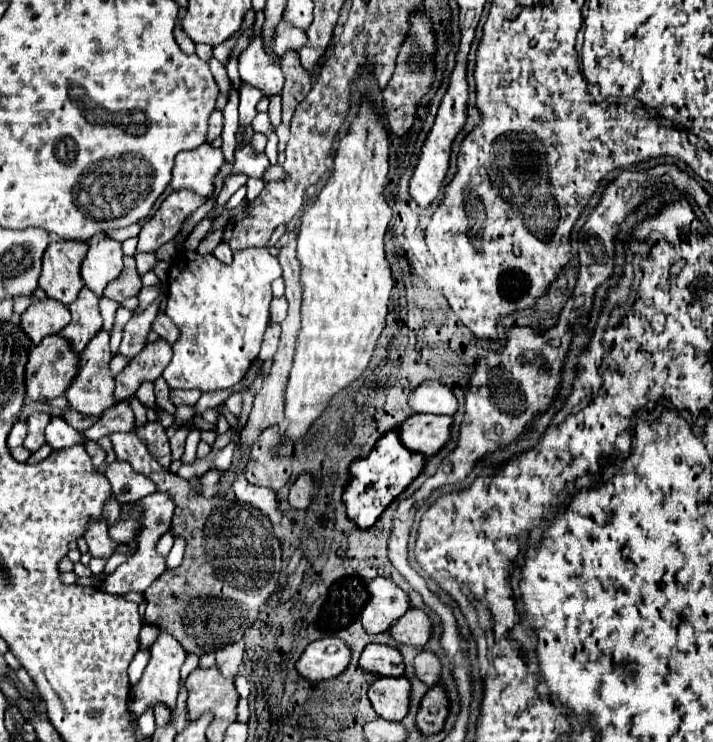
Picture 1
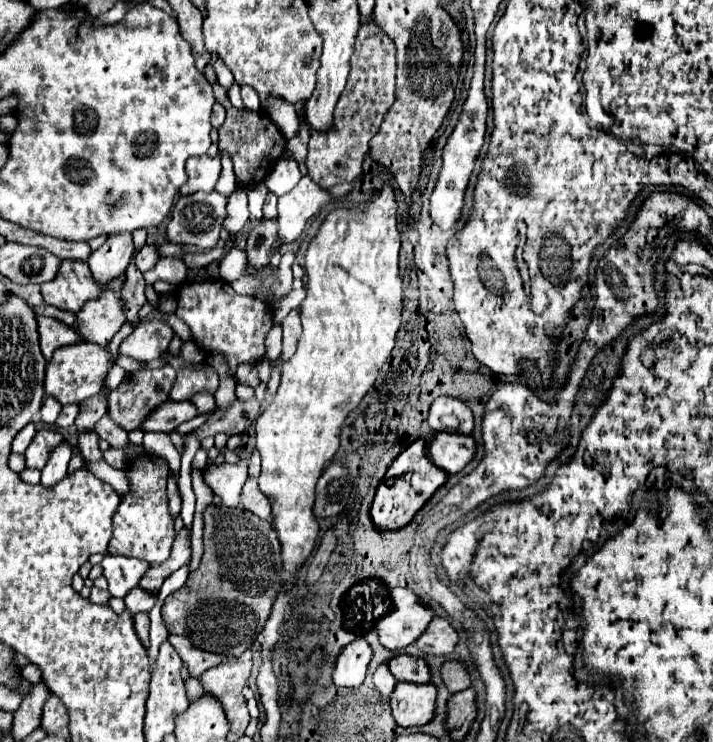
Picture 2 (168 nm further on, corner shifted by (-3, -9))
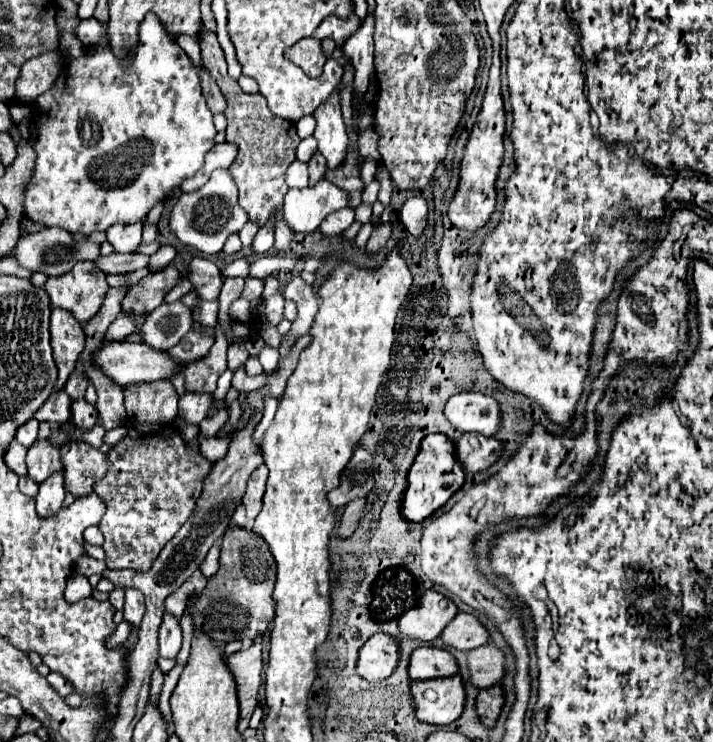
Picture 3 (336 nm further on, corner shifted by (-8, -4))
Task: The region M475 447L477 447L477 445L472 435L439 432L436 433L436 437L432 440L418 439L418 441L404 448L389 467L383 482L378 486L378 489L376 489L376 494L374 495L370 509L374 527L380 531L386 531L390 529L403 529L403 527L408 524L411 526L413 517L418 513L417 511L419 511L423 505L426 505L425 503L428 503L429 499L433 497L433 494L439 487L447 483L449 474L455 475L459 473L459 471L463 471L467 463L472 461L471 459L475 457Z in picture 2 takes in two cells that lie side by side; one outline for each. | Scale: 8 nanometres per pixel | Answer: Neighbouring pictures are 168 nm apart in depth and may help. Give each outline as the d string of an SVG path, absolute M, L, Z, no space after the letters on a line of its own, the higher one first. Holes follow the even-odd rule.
M439 432L434 439L428 440L428 458L447 474L455 475L475 457L475 447L472 435Z
M418 439L404 448L389 467L383 482L376 489L370 514L374 527L380 531L403 529L408 524L411 526L417 511L428 503L439 487L447 483L449 474L443 468L436 467L431 458L428 458L427 444L428 440Z

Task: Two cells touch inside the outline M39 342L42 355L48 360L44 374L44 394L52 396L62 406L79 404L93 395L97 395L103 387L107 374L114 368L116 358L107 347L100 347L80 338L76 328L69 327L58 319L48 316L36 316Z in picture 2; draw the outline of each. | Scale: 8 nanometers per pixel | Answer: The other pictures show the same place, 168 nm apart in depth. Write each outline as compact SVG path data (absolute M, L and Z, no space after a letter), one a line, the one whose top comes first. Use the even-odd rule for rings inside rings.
M36 316L39 342L45 360L51 360L56 349L77 343L81 338L76 328L69 327L58 319Z
M80 339L77 343L60 347L54 351L52 359L46 365L44 374L44 394L52 396L62 406L79 404L93 395L97 395L103 387L107 374L114 368L116 358L107 347L100 347Z

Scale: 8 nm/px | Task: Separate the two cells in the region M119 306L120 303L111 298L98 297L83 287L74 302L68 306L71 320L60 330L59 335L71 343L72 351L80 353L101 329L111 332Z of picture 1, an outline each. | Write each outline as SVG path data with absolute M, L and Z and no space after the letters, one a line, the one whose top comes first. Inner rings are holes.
M83 287L68 309L71 320L63 330L60 330L59 335L71 343L72 351L80 353L104 328L99 309L99 297L90 289Z
M106 296L99 297L99 309L103 318L103 327L108 333L111 332L116 310L118 310L119 306L120 303L111 300L111 298Z

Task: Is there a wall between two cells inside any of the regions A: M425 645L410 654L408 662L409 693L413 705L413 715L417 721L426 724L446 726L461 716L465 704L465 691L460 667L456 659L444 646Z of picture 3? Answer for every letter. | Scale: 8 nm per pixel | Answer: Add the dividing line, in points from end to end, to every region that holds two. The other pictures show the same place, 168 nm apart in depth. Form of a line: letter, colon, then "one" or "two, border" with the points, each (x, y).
A: two, border (459, 673), (444, 677), (411, 680)

